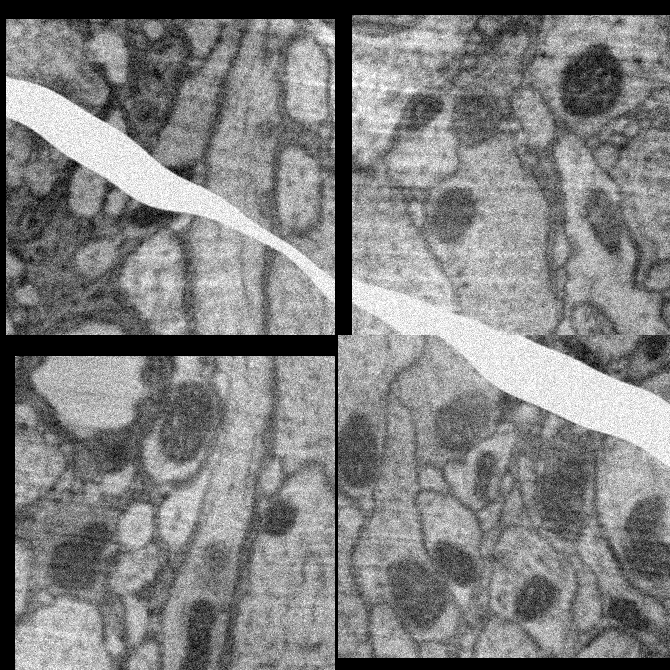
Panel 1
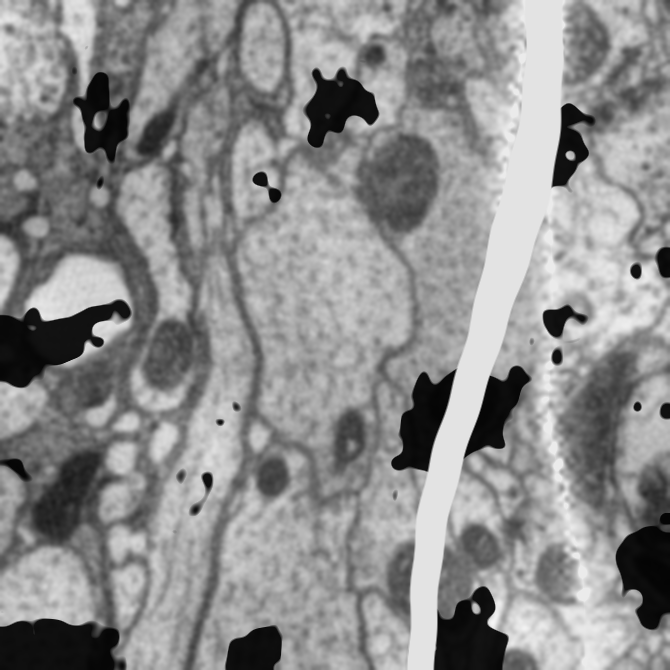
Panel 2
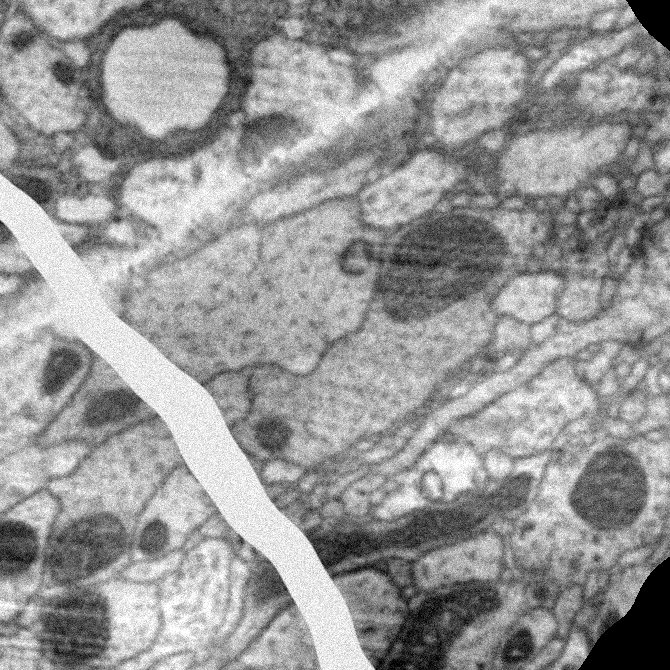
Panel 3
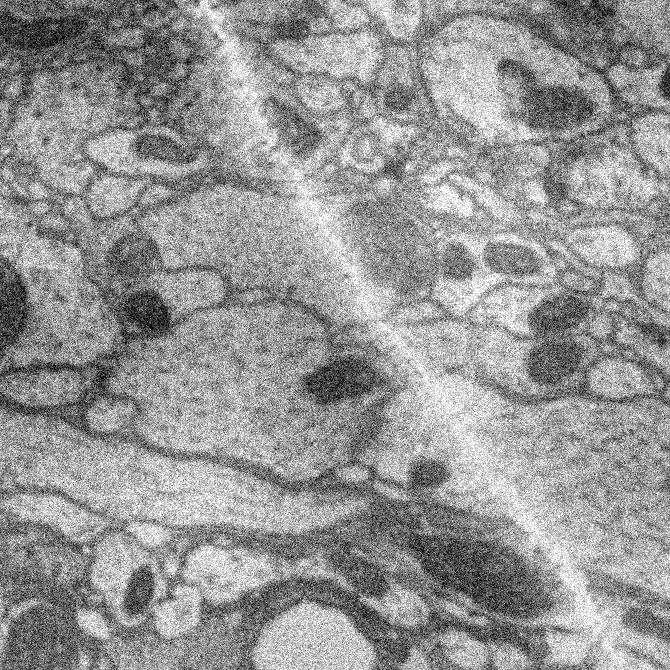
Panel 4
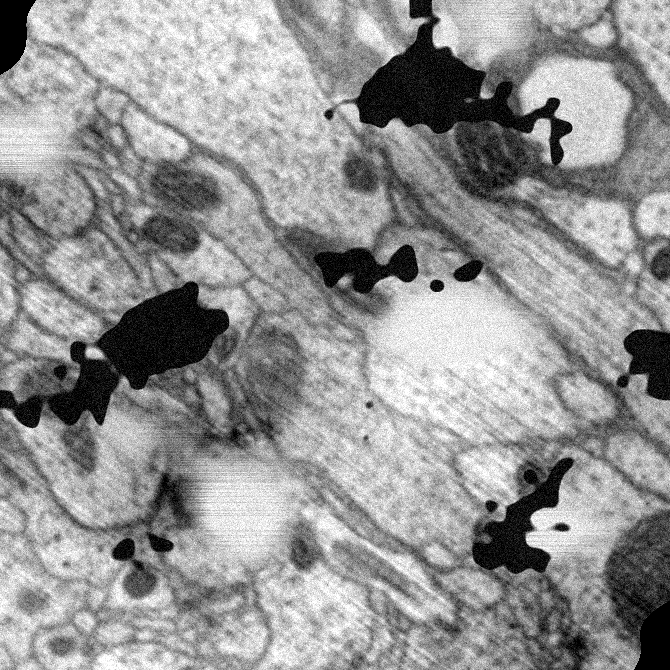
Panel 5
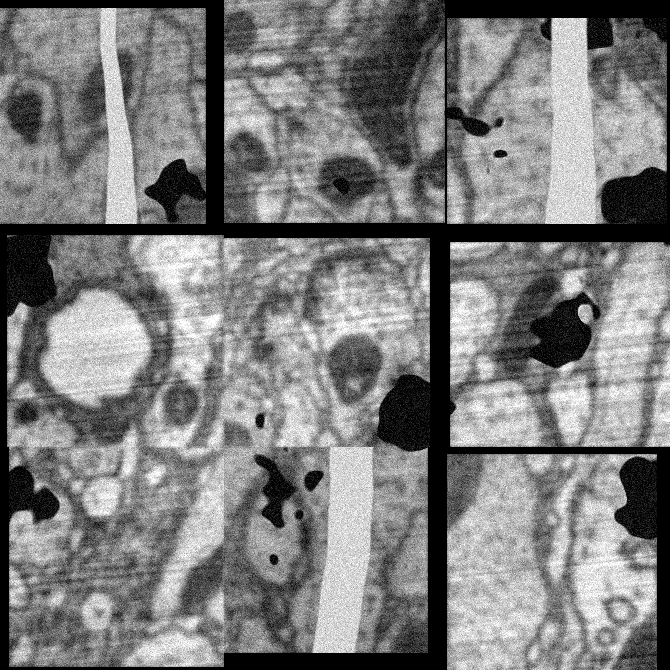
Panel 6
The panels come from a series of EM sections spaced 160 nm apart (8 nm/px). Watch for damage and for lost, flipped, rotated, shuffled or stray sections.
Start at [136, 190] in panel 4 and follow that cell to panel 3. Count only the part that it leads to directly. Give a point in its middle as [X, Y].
[531, 299]

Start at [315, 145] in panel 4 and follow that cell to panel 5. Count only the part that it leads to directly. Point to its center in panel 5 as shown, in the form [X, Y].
[320, 622]

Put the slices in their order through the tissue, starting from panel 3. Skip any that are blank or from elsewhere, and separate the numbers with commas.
3, 6, 2, 1, 5, 4

